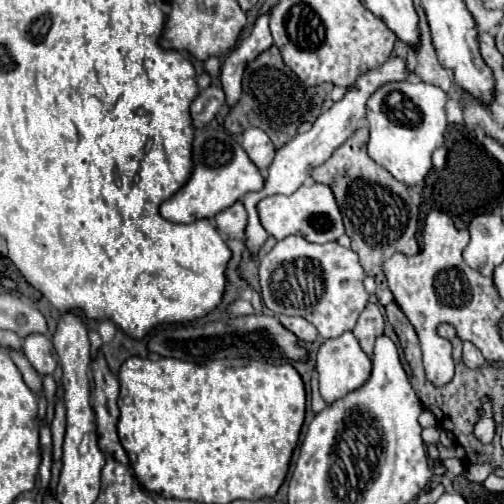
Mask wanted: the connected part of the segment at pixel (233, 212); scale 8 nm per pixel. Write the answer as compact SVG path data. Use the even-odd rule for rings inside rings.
M235 202L233 206L221 210L215 216L215 226L221 234L235 238L235 240L243 240L245 238L245 226L247 226L247 212L245 212L243 204Z

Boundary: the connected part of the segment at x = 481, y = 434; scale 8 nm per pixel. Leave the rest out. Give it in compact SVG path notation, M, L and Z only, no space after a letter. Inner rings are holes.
M483 404L483 416L475 424L475 436L483 444L489 444L493 440L493 436L495 436L495 422L493 422L493 416L491 416L491 404Z

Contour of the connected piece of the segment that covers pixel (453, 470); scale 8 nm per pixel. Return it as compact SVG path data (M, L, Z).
M457 458L439 460L439 464L443 464L443 466L445 466L445 470L447 470L447 474L449 474L449 476L459 476L459 474L463 472L463 464L461 464L461 460L457 460Z

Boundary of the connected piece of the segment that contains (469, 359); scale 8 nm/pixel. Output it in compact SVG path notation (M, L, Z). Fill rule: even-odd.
M463 342L463 362L469 368L479 368L477 366L477 346L473 346L471 342Z

